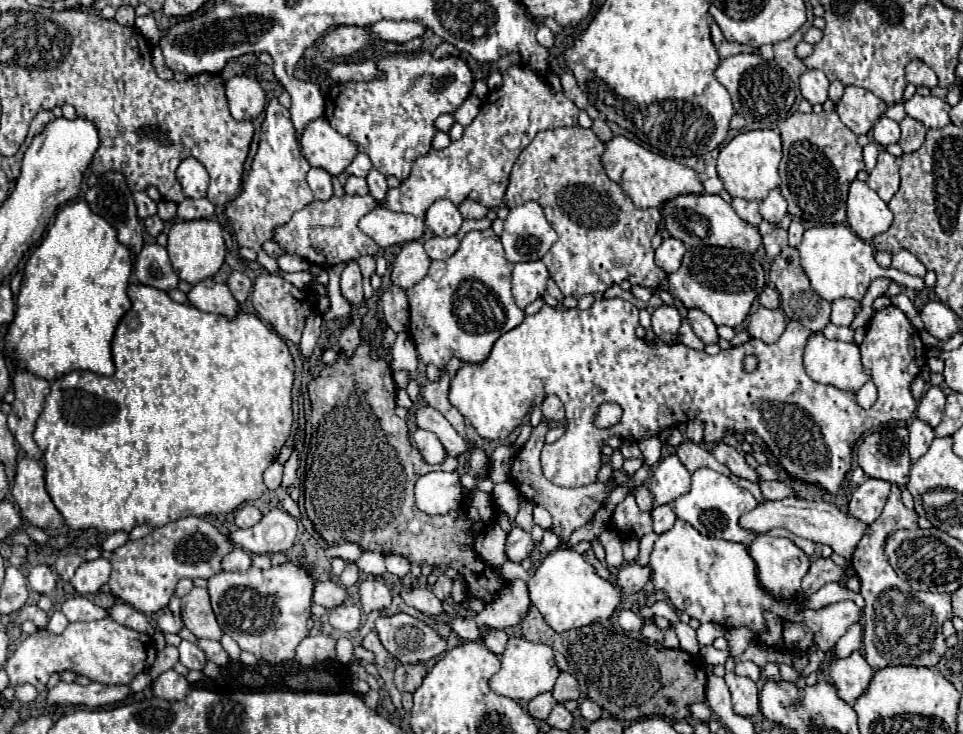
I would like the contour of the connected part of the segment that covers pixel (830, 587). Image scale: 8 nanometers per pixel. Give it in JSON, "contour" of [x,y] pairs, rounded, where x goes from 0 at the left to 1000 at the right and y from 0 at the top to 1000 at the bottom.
{"contour":[[[870,793],[858,796],[858,798],[852,801],[847,809],[837,812],[837,815],[833,817],[833,823],[835,823],[837,828],[856,828],[856,826],[860,826],[860,823],[874,820],[874,817],[885,817],[891,828],[897,828],[897,815],[893,812],[893,807],[885,807],[885,804],[881,804],[879,798],[872,798]]]}

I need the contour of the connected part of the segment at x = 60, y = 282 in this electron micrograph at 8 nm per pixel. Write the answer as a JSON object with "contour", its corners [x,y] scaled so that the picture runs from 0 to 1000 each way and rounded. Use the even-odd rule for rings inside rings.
{"contour":[[[89,272],[64,281],[56,297],[54,311],[50,311],[46,327],[27,357],[23,392],[19,401],[19,422],[6,455],[6,485],[48,518],[58,518],[75,504],[93,504],[102,512],[116,512],[116,458],[127,431],[137,420],[131,401],[135,373],[137,346],[133,335],[120,324],[116,305],[98,292]]]}

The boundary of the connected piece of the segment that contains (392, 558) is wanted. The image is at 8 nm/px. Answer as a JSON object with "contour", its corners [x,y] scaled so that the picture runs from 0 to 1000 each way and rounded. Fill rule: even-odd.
{"contour":[[[401,755],[399,763],[401,763],[401,777],[405,782],[409,782],[409,785],[415,785],[417,787],[417,785],[422,785],[426,779],[426,766],[422,760],[417,760],[417,757]]]}

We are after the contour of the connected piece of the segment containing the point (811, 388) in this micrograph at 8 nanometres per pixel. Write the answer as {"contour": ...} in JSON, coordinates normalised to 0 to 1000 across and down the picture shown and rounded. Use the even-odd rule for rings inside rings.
{"contour":[[[623,403],[611,422],[586,417],[571,420],[565,414],[561,425],[546,431],[540,444],[521,455],[515,463],[503,496],[482,496],[474,507],[467,523],[467,548],[480,561],[484,572],[488,572],[488,578],[501,597],[523,599],[532,586],[536,586],[542,578],[544,561],[555,559],[567,540],[577,537],[588,556],[588,589],[575,605],[565,608],[563,640],[565,649],[579,662],[609,662],[619,657],[619,646],[625,636],[621,634],[621,605],[627,597],[644,594],[648,602],[663,602],[667,597],[685,594],[685,589],[696,580],[704,580],[714,572],[725,572],[729,575],[731,605],[744,605],[758,589],[785,589],[789,597],[793,597],[793,602],[804,616],[804,621],[816,643],[831,654],[852,659],[860,670],[870,670],[879,643],[883,640],[885,608],[893,599],[897,589],[918,575],[941,575],[951,567],[953,548],[945,537],[945,520],[962,499],[962,471],[957,469],[953,450],[930,417],[922,417],[906,431],[899,450],[899,460],[893,469],[899,507],[903,510],[904,519],[912,526],[912,545],[903,559],[895,559],[889,550],[887,537],[872,534],[864,526],[854,526],[837,510],[833,482],[839,469],[839,460],[845,452],[835,447],[827,436],[818,439],[814,455],[804,469],[793,469],[791,463],[779,460],[775,469],[748,477],[744,485],[719,477],[706,466],[690,466],[683,458],[677,466],[673,466],[660,458],[660,441],[663,420],[646,406]],[[775,485],[787,488],[785,504],[773,504]],[[625,548],[640,548],[648,559],[646,572],[629,586],[615,580],[615,561]]]}

